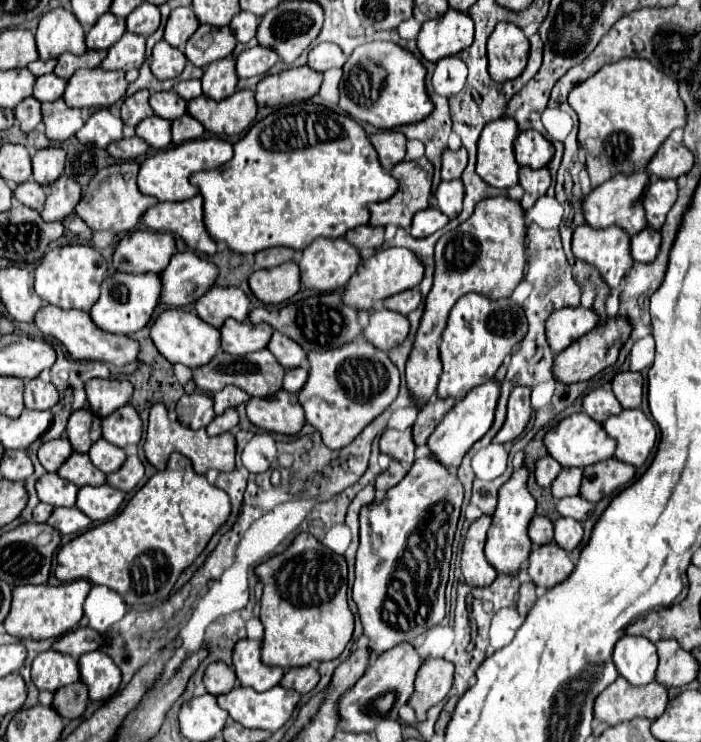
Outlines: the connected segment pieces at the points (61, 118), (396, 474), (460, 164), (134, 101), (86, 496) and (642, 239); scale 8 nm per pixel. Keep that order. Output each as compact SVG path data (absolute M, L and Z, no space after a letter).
M56 100L52 104L42 104L42 118L46 124L46 136L50 140L68 140L82 126L84 120L78 108L68 108L64 100Z
M392 460L392 462L390 462L390 466L388 466L388 470L386 470L386 472L382 472L382 474L376 478L374 488L376 488L376 492L378 492L378 494L384 494L388 488L396 486L404 476L406 476L406 470L402 468L402 464L400 464L400 462L396 462L396 460Z
M460 148L458 152L446 150L444 156L442 156L442 180L460 178L466 164L468 164L468 154L464 152L464 148Z
M140 90L134 96L130 96L130 98L124 100L120 112L122 112L122 122L126 126L136 126L144 118L148 118L148 116L154 114L152 108L150 108L150 104L148 104L148 96L150 96L148 90Z
M108 484L104 486L82 486L78 490L76 506L90 518L90 520L110 520L120 504L124 502L124 492L116 490Z
M644 228L636 236L632 236L632 258L636 262L652 262L660 248L660 232L654 228Z

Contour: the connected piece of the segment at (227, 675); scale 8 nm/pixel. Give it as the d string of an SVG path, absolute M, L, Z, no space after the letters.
M212 662L204 672L204 686L214 696L230 692L234 688L234 682L236 682L234 670L224 662Z

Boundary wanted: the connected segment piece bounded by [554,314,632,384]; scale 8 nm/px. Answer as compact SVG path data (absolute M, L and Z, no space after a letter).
M620 314L606 316L606 320L602 322L600 328L590 330L588 334L584 334L580 340L576 340L574 344L570 344L564 352L560 352L556 356L556 368L554 368L556 380L560 380L564 384L574 384L574 382L590 380L598 372L602 372L604 368L612 366L618 360L620 348L628 340L630 332L632 332L632 324L628 324L626 316L620 316Z

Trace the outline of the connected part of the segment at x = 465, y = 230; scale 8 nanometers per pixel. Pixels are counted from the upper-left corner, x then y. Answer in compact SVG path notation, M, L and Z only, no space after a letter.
M494 196L478 202L474 214L458 228L446 232L436 244L436 272L434 286L426 298L424 316L416 332L412 354L406 362L406 386L416 406L428 402L436 392L442 373L439 354L440 336L446 328L448 314L456 300L468 292L478 292L490 300L506 298L524 278L526 270L526 220L518 200Z

